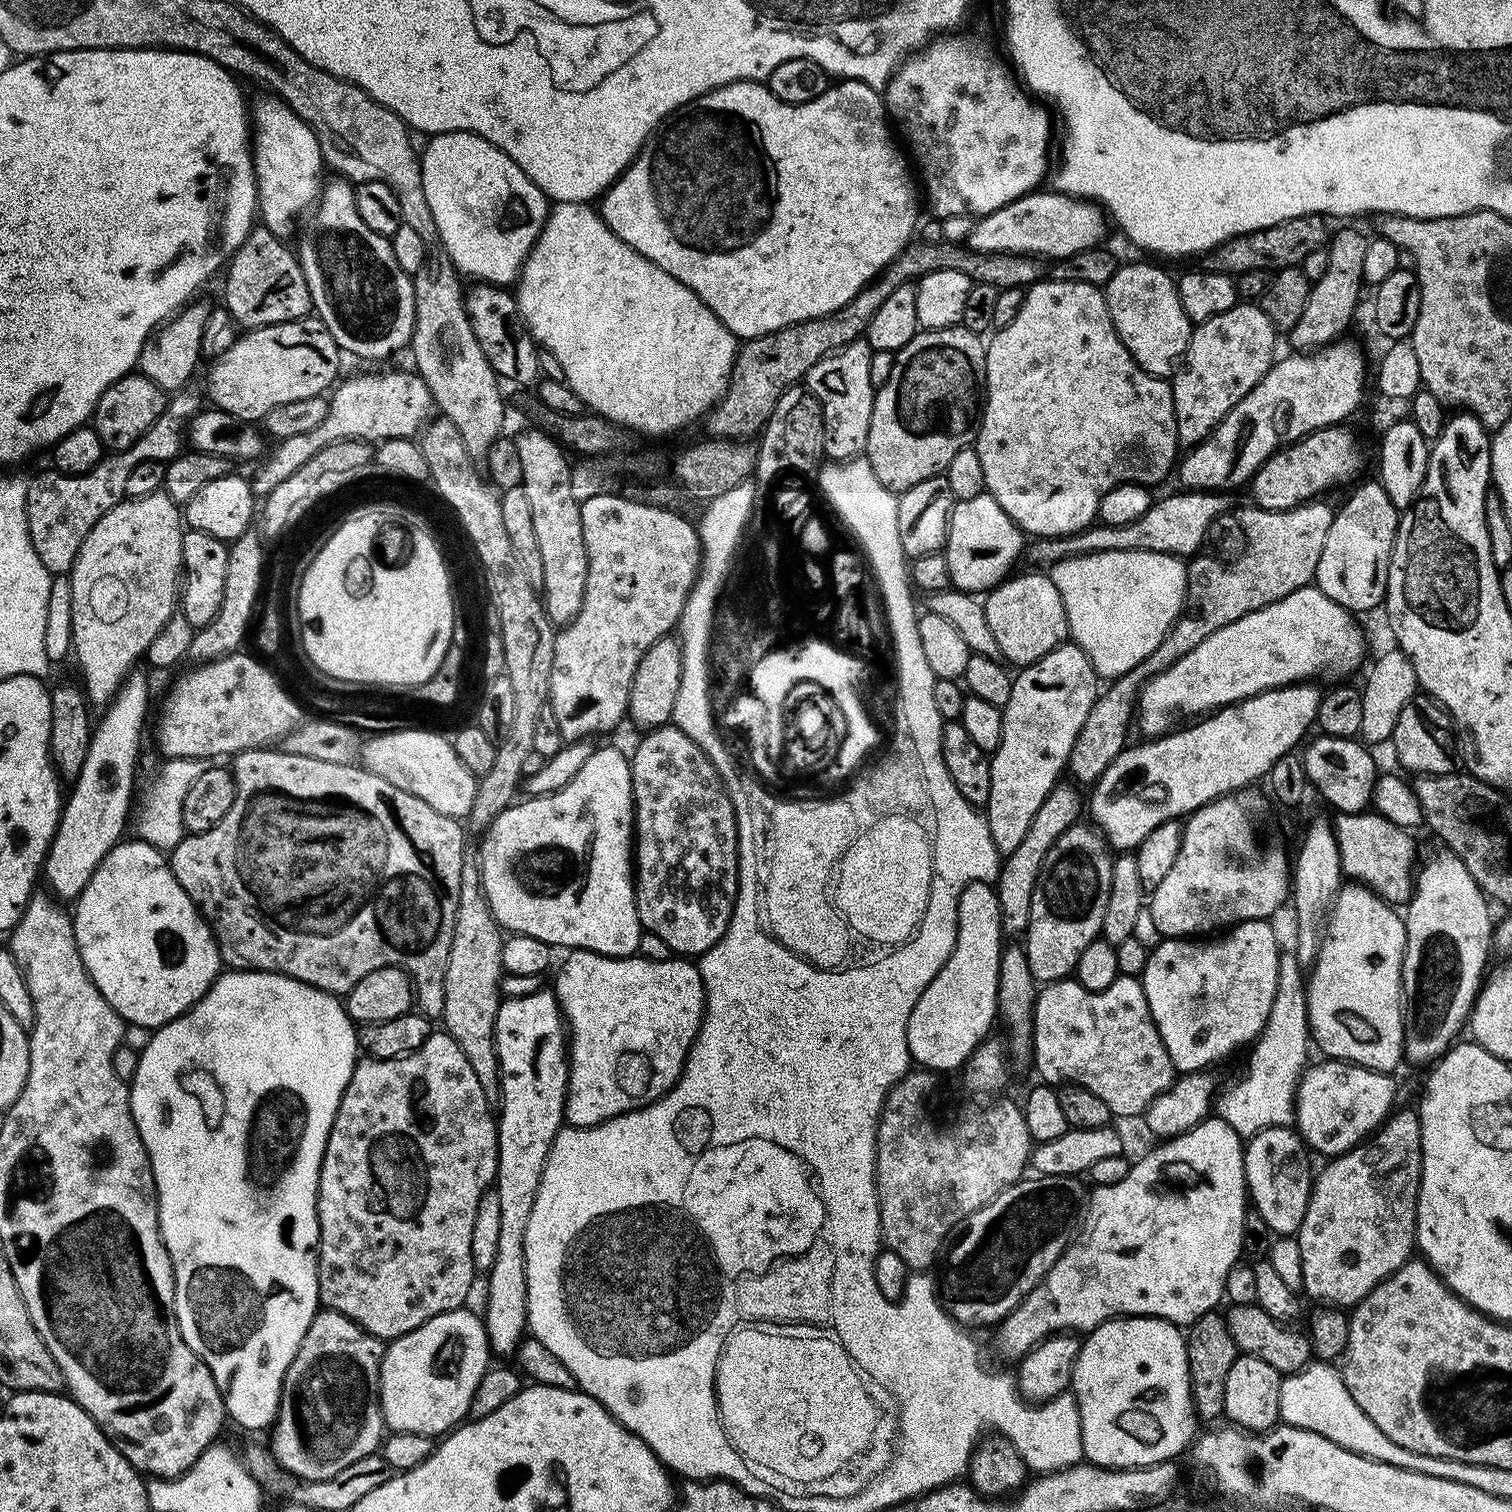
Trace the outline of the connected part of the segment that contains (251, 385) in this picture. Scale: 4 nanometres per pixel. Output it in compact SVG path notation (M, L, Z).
M312 319L264 324L237 335L236 341L211 361L209 401L241 422L260 422L284 403L324 396L341 375L342 349L327 323Z

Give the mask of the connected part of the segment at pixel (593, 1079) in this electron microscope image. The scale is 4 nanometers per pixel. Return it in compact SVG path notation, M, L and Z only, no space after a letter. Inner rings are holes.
M572 950L567 953L568 961L560 968L560 973L556 976L554 991L556 1000L560 1003L560 1011L566 1021L567 1031L570 1033L570 1043L566 1048L568 1057L568 1075L570 1083L568 1095L566 1097L566 1112L571 1123L576 1126L588 1126L593 1123L592 1107L603 1098L604 1092L612 1096L616 1088L620 1092L632 1092L640 1096L652 1084L652 1079L656 1076L657 1093L663 1094L680 1079L680 1073L684 1070L684 1060L688 1056L688 1051L692 1049L692 1042L696 1039L700 1029L700 1021L704 1019L704 983L700 977L699 967L688 958L672 958L676 960L651 960L648 956L633 954L631 956L602 956L599 952L589 952L587 950Z

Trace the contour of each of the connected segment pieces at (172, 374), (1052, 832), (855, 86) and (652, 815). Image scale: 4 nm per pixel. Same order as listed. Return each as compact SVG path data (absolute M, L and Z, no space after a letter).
M199 300L185 304L175 316L159 325L140 351L140 375L150 378L150 382L154 382L154 386L158 386L165 394L175 394L187 389L188 379L196 372L196 363L201 363L202 330L206 330L206 318L210 318L213 305Z
M1057 786L1052 793L1038 806L1038 814L1034 814L1034 822L1030 822L1030 830L1026 830L1026 838L1018 842L1018 850L1003 857L1002 867L994 887L996 897L1000 900L1000 927L1012 936L1027 933L1030 918L1030 898L1034 894L1040 879L1040 868L1044 864L1046 854L1072 824L1077 823L1080 816L1080 796L1072 788Z
M841 79L810 102L787 104L769 90L767 83L739 80L707 92L700 97L698 107L700 109L693 116L686 117L681 124L674 125L665 134L653 160L647 154L641 154L629 164L623 176L603 193L598 211L615 236L622 238L622 242L629 244L635 252L642 254L650 262L681 280L691 292L698 294L703 304L738 338L765 336L768 332L777 332L779 328L825 316L846 306L846 302L850 302L867 284L877 279L899 256L902 249L912 243L912 231L916 228L918 184L914 179L909 157L890 127L884 97L877 89L860 80Z
M675 726L653 728L645 736L648 737L637 746L636 753L631 753L630 756L634 801L634 883L640 927L645 933L653 932L658 939L665 940L676 951L673 953L683 954L688 958L699 958L720 941L722 934L726 934L732 911L736 905L736 892L740 889L740 843L738 842L736 811L718 770L710 762L708 752L693 736L687 736L682 728Z

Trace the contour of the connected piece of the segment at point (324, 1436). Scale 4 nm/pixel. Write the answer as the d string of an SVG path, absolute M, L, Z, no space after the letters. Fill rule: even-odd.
M317 1311L310 1322L310 1330L306 1330L306 1338L302 1338L302 1346L298 1346L298 1354L294 1354L294 1362L290 1362L286 1370L280 1391L280 1409L270 1428L270 1451L281 1467L300 1480L312 1481L312 1468L316 1472L320 1462L336 1462L350 1452L368 1424L368 1408L380 1406L380 1360L384 1349L385 1345L377 1336L371 1336L341 1312Z

